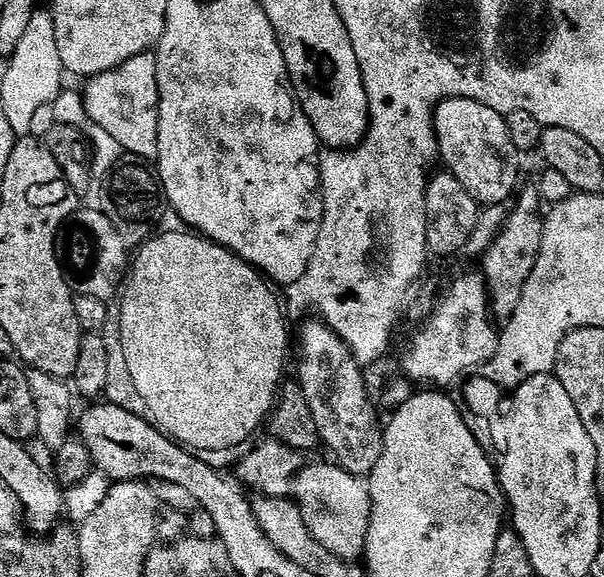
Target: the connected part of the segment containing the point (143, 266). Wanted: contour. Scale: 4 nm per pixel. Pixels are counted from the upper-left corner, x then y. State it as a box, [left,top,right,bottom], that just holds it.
[123,230,287,447]

